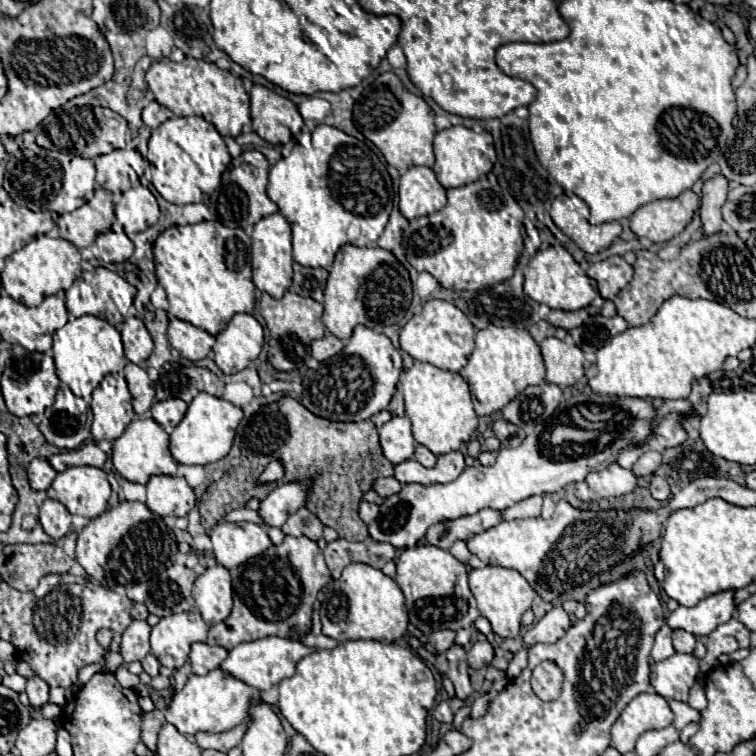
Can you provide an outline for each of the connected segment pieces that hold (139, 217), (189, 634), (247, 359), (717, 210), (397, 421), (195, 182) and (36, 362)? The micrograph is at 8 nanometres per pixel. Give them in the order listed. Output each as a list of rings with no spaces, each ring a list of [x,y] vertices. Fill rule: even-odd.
[[[132,168],[129,169],[129,179],[131,179],[131,187],[127,191],[112,193],[112,195],[117,221],[125,227],[127,235],[133,235],[157,223],[159,205],[157,205],[155,195],[141,184]]]
[[[199,611],[163,617],[151,631],[151,653],[159,659],[161,665],[169,669],[179,669],[189,659],[189,647],[197,641],[203,641],[203,643],[207,641],[207,625],[201,619]]]
[[[239,313],[215,337],[213,361],[225,375],[233,375],[249,367],[261,353],[263,327],[253,315]]]
[[[717,173],[715,177],[703,181],[703,195],[701,195],[701,221],[703,221],[703,235],[713,235],[721,231],[721,207],[727,199],[727,179]]]
[[[391,417],[381,429],[379,439],[383,447],[383,455],[393,463],[403,463],[413,457],[415,451],[415,439],[411,433],[411,421],[407,417]]]
[[[173,117],[161,123],[157,129],[153,129],[149,137],[147,159],[151,163],[153,187],[159,191],[159,195],[165,201],[175,205],[203,203],[207,195],[211,195],[220,187],[220,177],[227,169],[227,165],[231,163],[231,155],[225,147],[223,137],[217,133],[217,129],[211,123],[207,123],[201,117]]]
[[[23,353],[21,357],[15,357],[11,365],[5,367],[1,377],[3,397],[7,403],[7,409],[15,417],[27,417],[43,414],[47,407],[53,405],[53,399],[59,389],[59,377],[55,373],[53,359],[43,353]]]

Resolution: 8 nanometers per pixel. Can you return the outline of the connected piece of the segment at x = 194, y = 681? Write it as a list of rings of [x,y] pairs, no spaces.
[[[221,667],[209,671],[207,675],[191,675],[185,683],[183,691],[179,691],[173,701],[169,703],[169,709],[165,713],[167,721],[179,729],[183,735],[195,735],[197,731],[209,731],[209,733],[221,733],[237,727],[245,721],[249,715],[251,699],[257,697],[259,691],[249,687],[247,683],[235,679],[233,675],[221,671]]]

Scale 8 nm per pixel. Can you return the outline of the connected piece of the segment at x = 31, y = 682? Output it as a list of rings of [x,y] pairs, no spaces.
[[[29,677],[27,679],[27,695],[33,707],[39,707],[43,703],[49,701],[49,685],[43,679],[37,677]]]

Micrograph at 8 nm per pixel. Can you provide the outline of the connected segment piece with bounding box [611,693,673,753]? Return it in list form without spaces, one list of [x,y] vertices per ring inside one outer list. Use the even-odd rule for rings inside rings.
[[[659,693],[637,695],[611,727],[611,745],[619,753],[633,751],[635,741],[649,729],[663,729],[671,725],[673,711]]]

